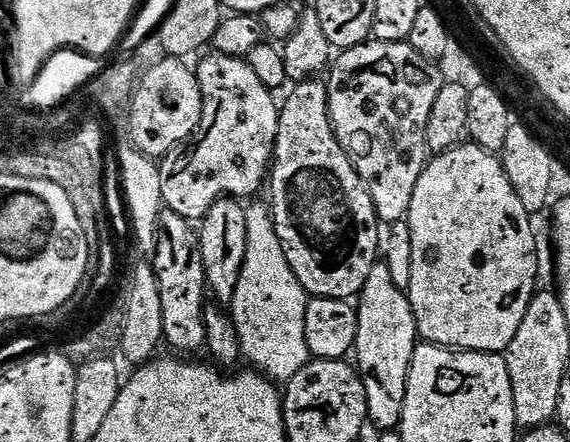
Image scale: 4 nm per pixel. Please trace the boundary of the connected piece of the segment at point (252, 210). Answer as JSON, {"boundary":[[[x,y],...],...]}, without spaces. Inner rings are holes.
{"boundary":[[[265,201],[257,202],[246,206],[246,255],[232,303],[232,326],[238,333],[241,353],[245,357],[247,354],[267,378],[285,384],[311,361],[304,340],[308,295],[284,256],[269,205]]]}

